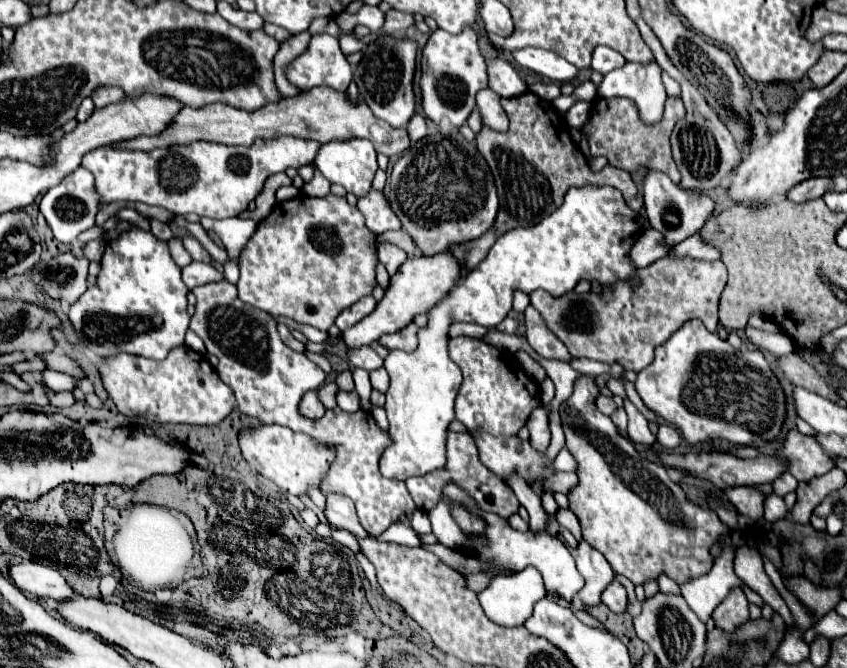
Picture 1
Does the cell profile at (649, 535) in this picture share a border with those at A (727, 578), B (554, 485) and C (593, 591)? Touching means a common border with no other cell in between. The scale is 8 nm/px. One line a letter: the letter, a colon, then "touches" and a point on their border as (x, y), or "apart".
A: touches (699, 576)
B: touches (575, 485)
C: touches (600, 553)

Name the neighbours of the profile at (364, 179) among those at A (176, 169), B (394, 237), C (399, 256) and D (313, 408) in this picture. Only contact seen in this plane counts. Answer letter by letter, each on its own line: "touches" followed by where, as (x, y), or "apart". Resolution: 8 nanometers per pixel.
A: touches (317, 152)
B: apart
C: apart
D: apart

